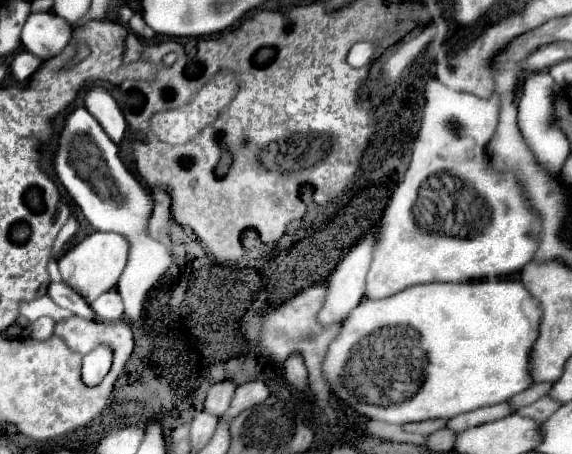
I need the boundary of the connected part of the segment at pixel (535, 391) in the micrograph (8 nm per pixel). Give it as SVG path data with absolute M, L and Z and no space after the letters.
M532 384L528 390L524 390L524 392L516 394L516 396L510 400L510 404L512 404L512 408L514 408L514 410L518 410L518 408L528 406L528 404L536 402L538 398L546 396L546 394L550 392L550 388L552 388L552 384Z

